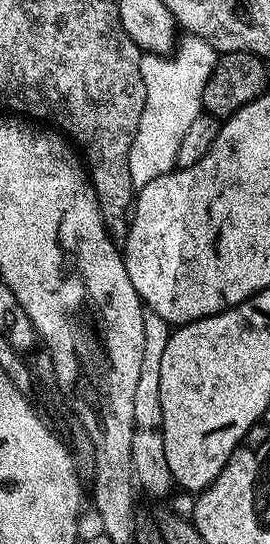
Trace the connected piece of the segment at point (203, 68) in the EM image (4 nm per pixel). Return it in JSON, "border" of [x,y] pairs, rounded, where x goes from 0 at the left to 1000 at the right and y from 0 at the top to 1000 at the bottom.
{"border":[[[711,66],[674,68],[663,83],[622,103],[526,97],[522,131],[530,162],[544,162],[544,184],[530,191],[530,213],[515,213],[515,235],[500,243],[478,289],[496,344],[541,342],[559,338],[559,331],[589,331],[589,324],[641,318],[678,248],[752,206],[752,162],[807,105],[807,94],[774,86],[748,70]]]}

